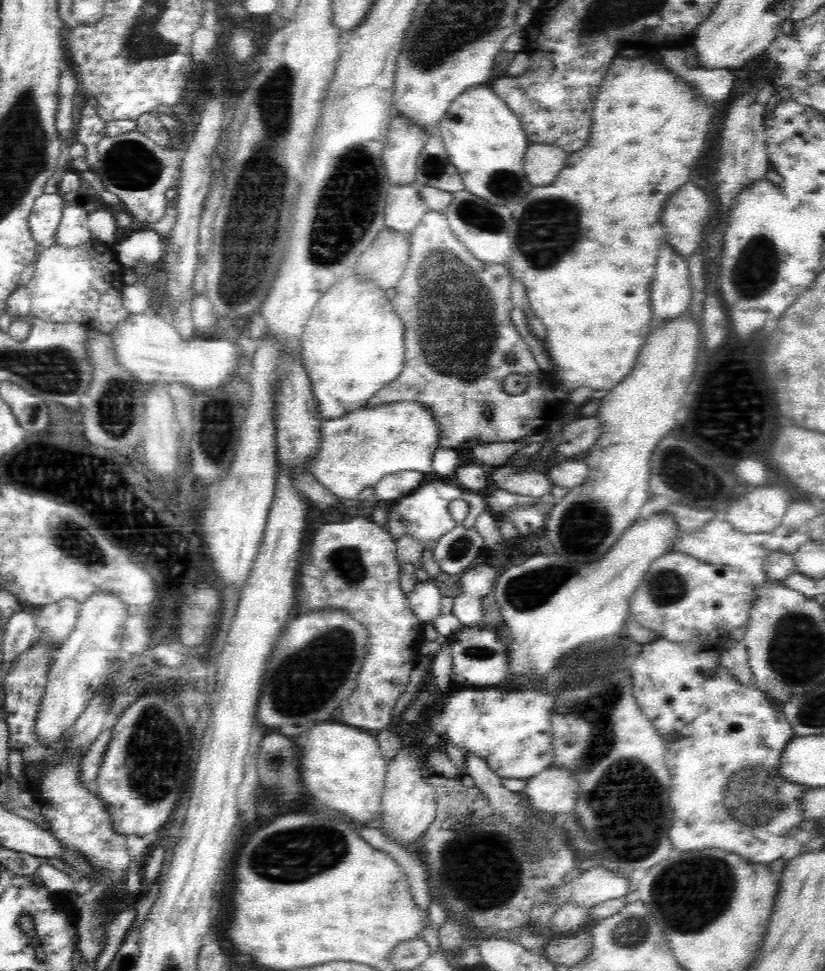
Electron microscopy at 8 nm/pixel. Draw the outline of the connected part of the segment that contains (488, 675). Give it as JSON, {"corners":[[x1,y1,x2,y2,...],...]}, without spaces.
{"corners":[[458,642,450,644,450,652,454,658,452,668,452,682,460,682,464,686,474,688,486,688,486,686,498,686,504,680,510,680,510,666,508,666,508,654,496,652,490,648,478,648,472,650,458,646]]}

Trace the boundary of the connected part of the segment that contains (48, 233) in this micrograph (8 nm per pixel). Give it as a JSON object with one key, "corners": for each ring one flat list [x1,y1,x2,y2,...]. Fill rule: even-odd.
{"corners":[[42,194,32,208,28,218,32,238,42,248,52,248,56,244,56,232,64,212,64,196,60,194]]}

